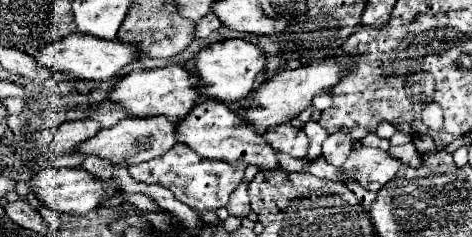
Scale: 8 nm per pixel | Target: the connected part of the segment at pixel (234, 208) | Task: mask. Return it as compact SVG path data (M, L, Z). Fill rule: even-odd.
M242 180L240 186L232 192L230 202L226 204L228 214L236 216L236 218L246 218L250 214L250 202L246 202L246 190L248 190L248 182Z

